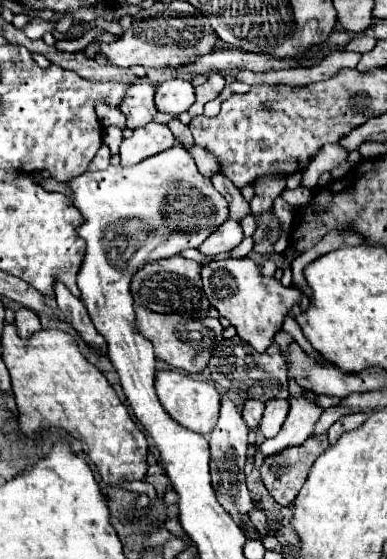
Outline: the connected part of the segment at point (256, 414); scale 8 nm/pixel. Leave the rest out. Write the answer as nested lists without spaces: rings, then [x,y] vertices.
[[[246,400],[242,404],[242,418],[250,430],[256,430],[260,424],[260,416],[264,414],[264,404],[258,400]]]

